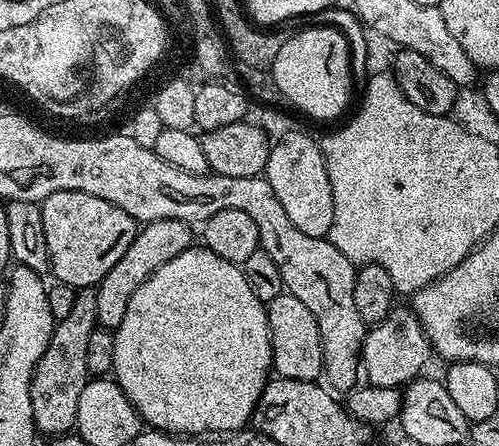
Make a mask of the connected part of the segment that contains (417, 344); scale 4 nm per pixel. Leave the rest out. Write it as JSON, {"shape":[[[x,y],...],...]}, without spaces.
{"shape":[[[397,306],[381,323],[374,324],[368,329],[367,336],[363,340],[360,365],[368,383],[386,388],[401,388],[422,373],[420,371],[432,354],[432,346],[415,312],[410,307]]]}

